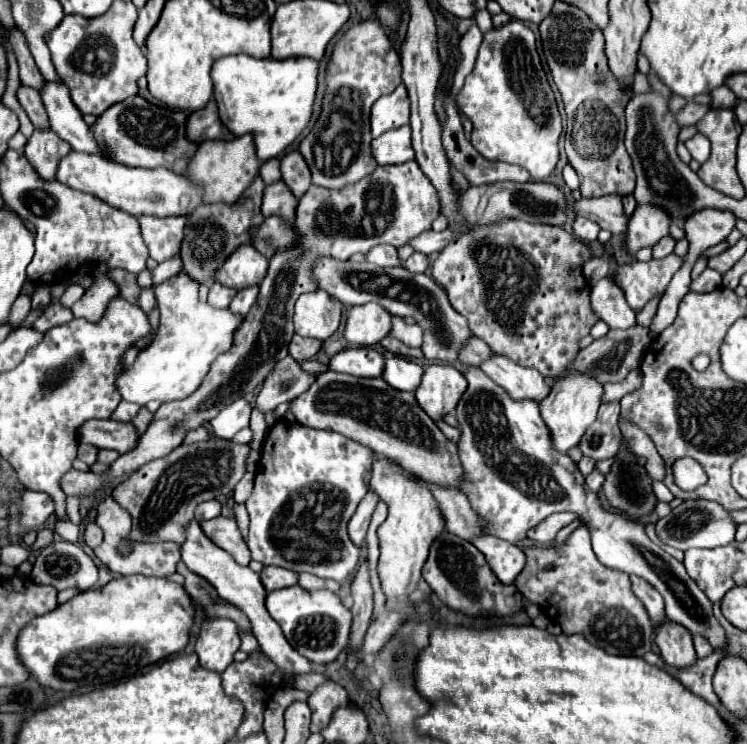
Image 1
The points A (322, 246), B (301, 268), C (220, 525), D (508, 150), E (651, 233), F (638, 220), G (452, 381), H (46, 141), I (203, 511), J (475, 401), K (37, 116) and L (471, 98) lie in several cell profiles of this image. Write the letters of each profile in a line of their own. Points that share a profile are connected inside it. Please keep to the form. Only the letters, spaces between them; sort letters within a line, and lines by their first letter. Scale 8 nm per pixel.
A B
C
D L
E F
G
H
I
J
K

